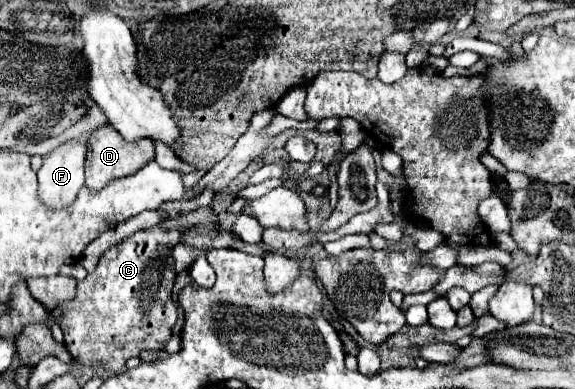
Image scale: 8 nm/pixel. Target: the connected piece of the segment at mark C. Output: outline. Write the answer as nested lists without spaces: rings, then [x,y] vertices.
[[[159,225],[135,231],[125,237],[117,245],[109,247],[95,271],[87,273],[83,281],[77,281],[77,295],[71,301],[61,301],[57,307],[61,309],[59,327],[65,335],[65,347],[71,357],[83,365],[93,365],[97,361],[105,361],[105,367],[111,371],[119,371],[129,357],[137,357],[141,349],[161,349],[163,343],[171,337],[171,327],[177,319],[177,305],[173,301],[173,285],[175,285],[175,261],[171,251],[177,243],[187,239],[187,231],[183,229],[163,229]]]

